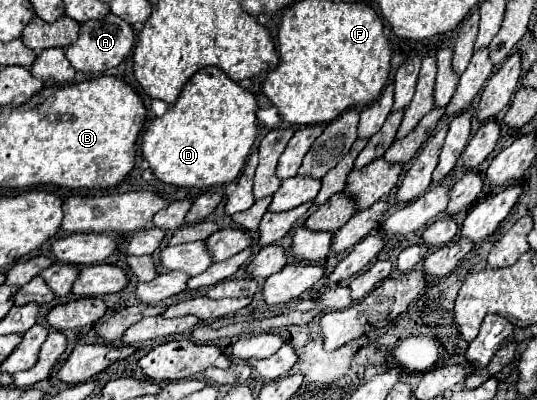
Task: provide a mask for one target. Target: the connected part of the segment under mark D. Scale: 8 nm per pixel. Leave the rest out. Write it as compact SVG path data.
M203 67L185 83L183 91L179 93L179 99L173 105L169 105L165 115L157 117L147 127L141 139L141 153L149 161L153 175L163 183L199 190L215 185L227 185L237 179L255 143L257 137L255 109L257 109L257 101L251 93L247 93L243 87L231 81L221 69Z

